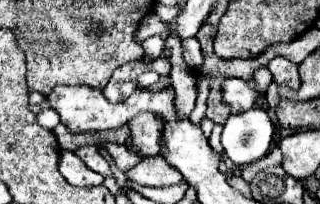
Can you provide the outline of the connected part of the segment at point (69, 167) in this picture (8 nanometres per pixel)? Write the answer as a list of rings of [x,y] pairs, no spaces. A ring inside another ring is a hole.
[[[64,150],[60,154],[60,172],[66,178],[66,182],[74,184],[74,186],[100,186],[104,182],[104,178],[88,168],[84,168],[82,160],[76,158],[74,152]]]

